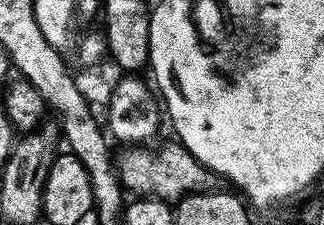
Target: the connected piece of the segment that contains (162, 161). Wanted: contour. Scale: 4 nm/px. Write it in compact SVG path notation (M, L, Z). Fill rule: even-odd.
M171 142L166 144L165 147L158 148L157 151L151 151L151 146L148 145L128 145L123 148L124 152L121 155L119 152L118 158L115 160L116 172L120 174L120 182L124 184L125 188L131 194L133 191L133 196L179 201L189 193L210 191L217 186L217 176L213 175L208 168L202 166L179 142Z

